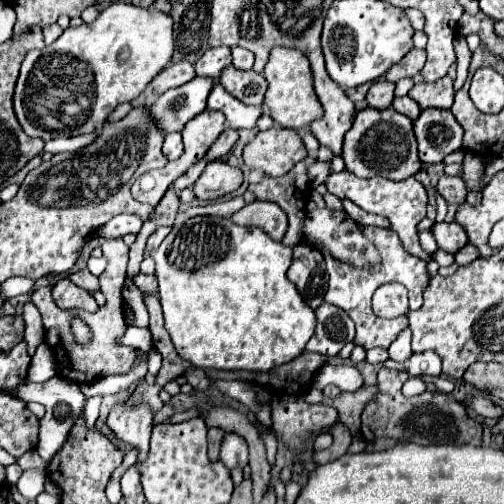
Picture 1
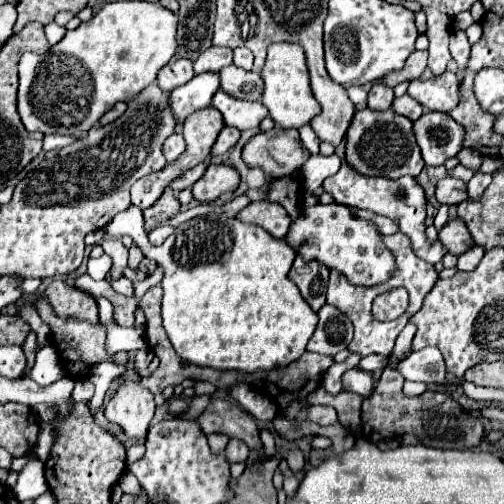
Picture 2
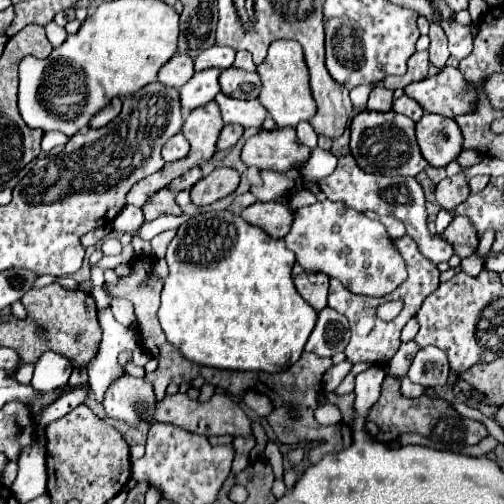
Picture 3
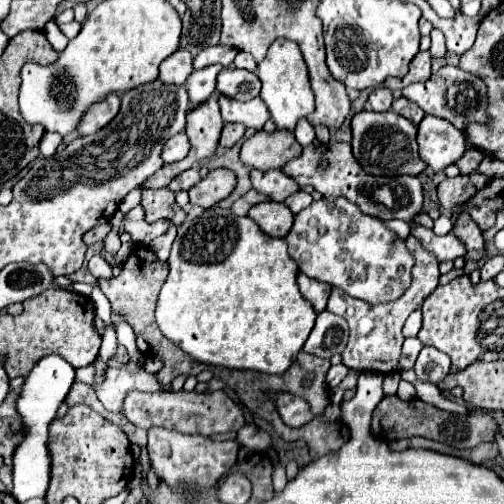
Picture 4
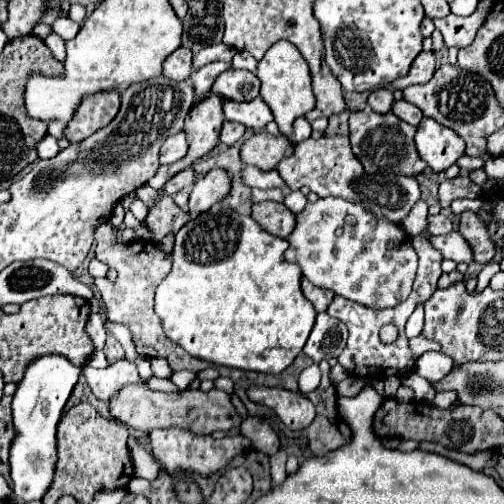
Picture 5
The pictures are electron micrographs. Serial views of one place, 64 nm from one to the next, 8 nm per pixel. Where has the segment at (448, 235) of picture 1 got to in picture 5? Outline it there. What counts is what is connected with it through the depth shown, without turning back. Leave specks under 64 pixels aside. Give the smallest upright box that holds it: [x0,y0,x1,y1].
[460,212,496,264]

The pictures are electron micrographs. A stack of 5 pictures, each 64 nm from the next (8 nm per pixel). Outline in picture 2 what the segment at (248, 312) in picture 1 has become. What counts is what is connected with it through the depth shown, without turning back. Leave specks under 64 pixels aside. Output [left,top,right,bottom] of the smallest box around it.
[134,212,318,370]

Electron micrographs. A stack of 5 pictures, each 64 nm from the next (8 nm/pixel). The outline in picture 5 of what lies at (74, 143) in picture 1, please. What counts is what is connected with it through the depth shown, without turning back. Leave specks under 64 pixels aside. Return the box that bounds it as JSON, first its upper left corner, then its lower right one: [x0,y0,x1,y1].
[38,136,60,158]

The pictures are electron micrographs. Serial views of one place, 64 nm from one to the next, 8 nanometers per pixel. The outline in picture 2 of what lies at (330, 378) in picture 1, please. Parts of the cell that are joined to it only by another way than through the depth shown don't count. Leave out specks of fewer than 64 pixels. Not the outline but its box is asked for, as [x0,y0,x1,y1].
[342,368,374,398]

